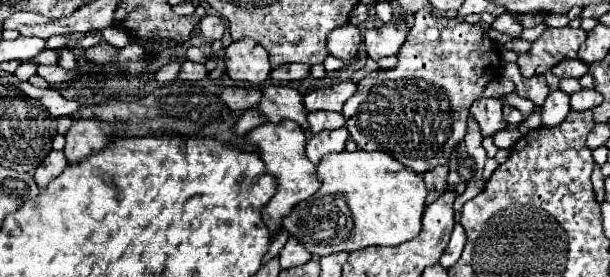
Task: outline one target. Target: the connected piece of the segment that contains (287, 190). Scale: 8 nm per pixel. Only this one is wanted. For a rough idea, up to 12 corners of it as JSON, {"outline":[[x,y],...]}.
{"outline":[[295,121],[245,135],[275,179],[261,209],[271,235],[319,187]]}

